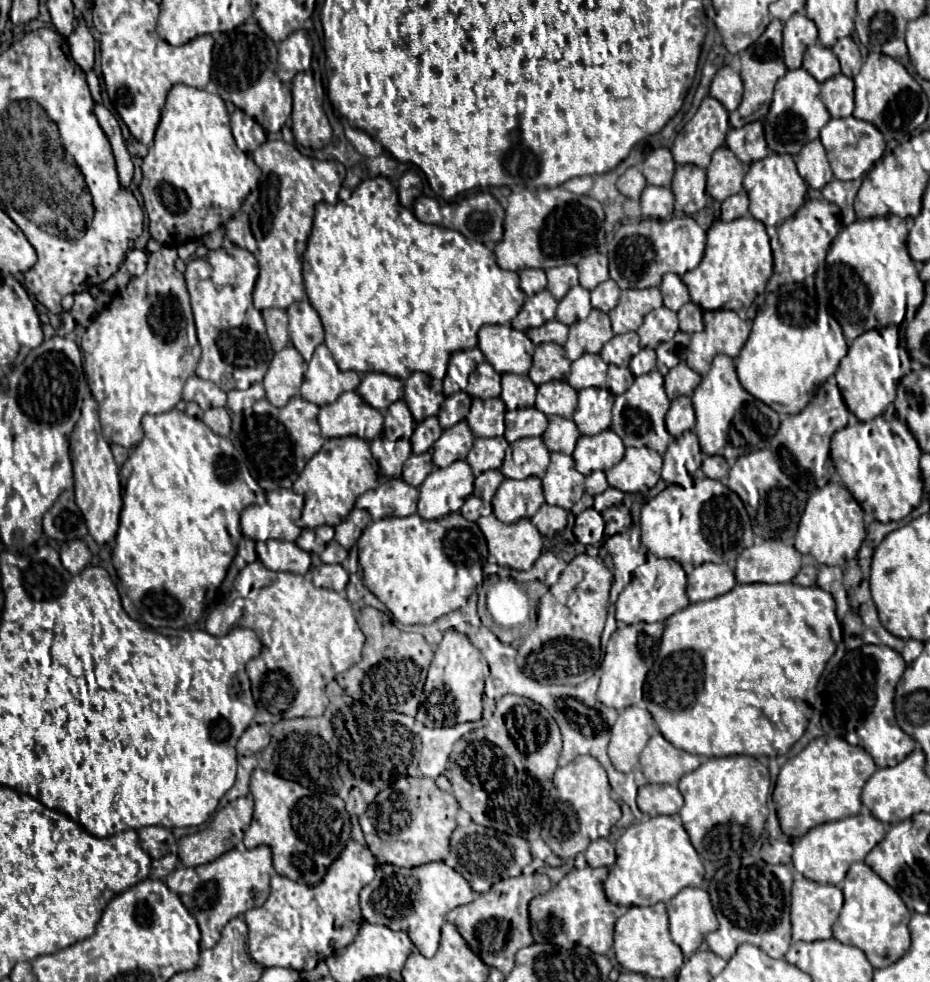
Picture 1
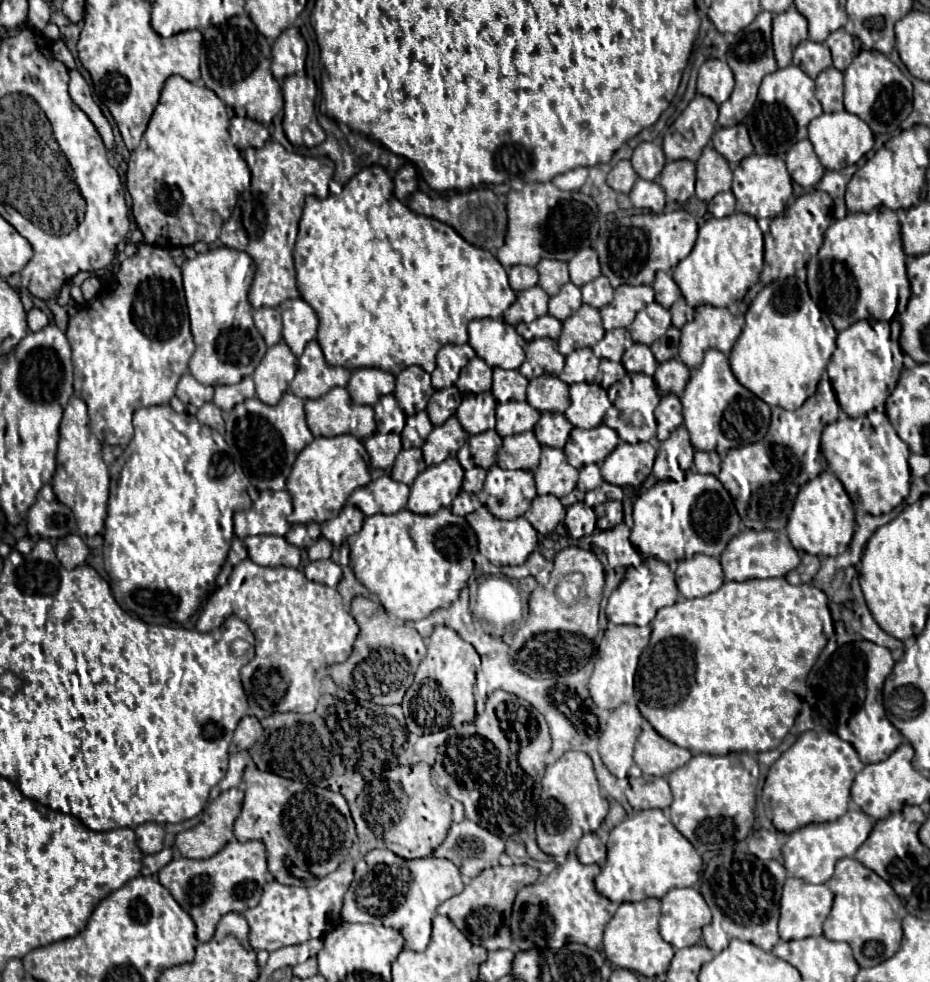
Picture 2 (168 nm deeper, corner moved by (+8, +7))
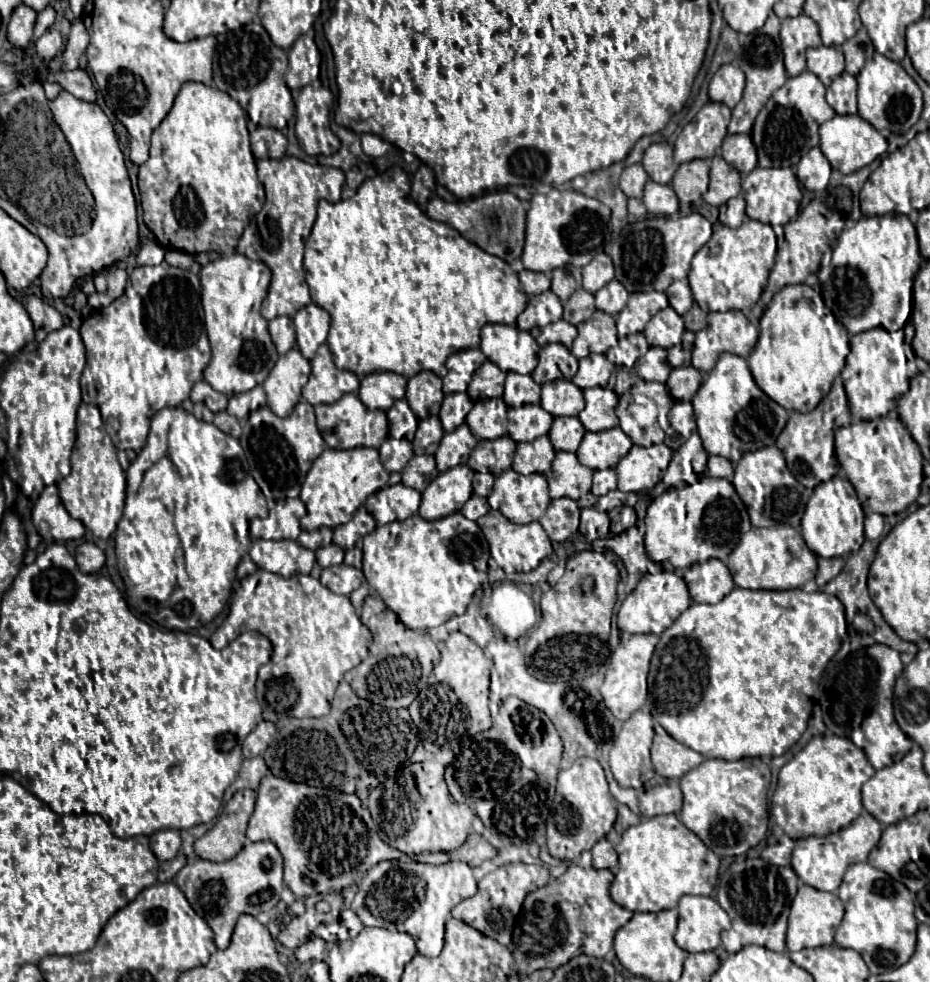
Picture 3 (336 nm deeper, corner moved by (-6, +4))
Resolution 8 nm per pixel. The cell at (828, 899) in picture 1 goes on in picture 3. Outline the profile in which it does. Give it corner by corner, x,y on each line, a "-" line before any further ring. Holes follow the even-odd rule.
802,885
790,907
790,919
788,919
788,933
786,933
786,947
788,951
798,951
804,947
822,947
830,945
834,941
836,927
840,925
844,917
844,903
836,893
820,891
810,885

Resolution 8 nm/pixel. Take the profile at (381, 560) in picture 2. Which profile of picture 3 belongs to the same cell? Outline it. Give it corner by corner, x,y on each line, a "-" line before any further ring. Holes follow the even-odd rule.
462,513
436,521
412,515
404,521
380,525
363,538
362,550
362,571
368,585
378,591
384,603
410,629
438,627
450,617
462,615
480,587
480,573
476,569
484,571
484,563
490,557
482,529
-
470,543
476,543
472,545
474,559
468,549

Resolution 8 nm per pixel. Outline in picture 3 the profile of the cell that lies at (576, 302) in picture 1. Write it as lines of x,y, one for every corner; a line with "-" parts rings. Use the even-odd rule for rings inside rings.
578,289
564,303
564,319
570,321
572,325
588,321
594,311
596,311
596,307
594,307
594,295
588,293
588,291
584,291
584,289

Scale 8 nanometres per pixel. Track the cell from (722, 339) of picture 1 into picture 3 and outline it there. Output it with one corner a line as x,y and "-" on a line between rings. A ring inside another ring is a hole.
742,311
710,312
708,313
708,327
696,333
696,341
692,349
692,365
698,371
712,371
720,353
724,351
730,351
740,357
748,357
752,347
756,345
756,339
758,339
758,329
744,317

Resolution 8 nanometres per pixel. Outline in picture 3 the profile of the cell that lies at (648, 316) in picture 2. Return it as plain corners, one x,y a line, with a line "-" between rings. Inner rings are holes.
666,307
648,321
644,335
648,339
648,345
668,349
668,347
674,347
676,343
680,343
684,331
686,329
684,329
682,317
672,307

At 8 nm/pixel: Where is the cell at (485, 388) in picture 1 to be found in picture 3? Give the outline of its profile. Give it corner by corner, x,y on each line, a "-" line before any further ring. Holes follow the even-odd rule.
484,361
482,367
476,369
468,385
468,395
474,401
484,399
484,397
502,397
504,379
506,379
506,373
502,373
492,361

